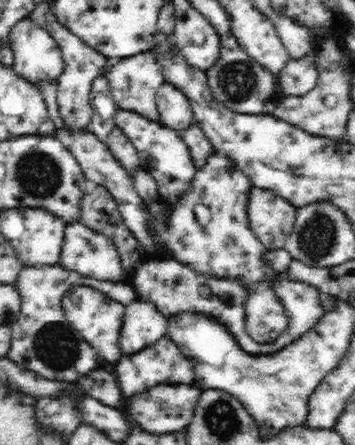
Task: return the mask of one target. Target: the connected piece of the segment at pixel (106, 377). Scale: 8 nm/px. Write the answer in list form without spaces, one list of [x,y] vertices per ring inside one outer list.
[[[93,370],[80,377],[77,382],[82,383],[88,390],[88,397],[96,398],[106,406],[118,408],[124,400],[119,382],[114,378],[114,374],[108,374],[106,370]]]

